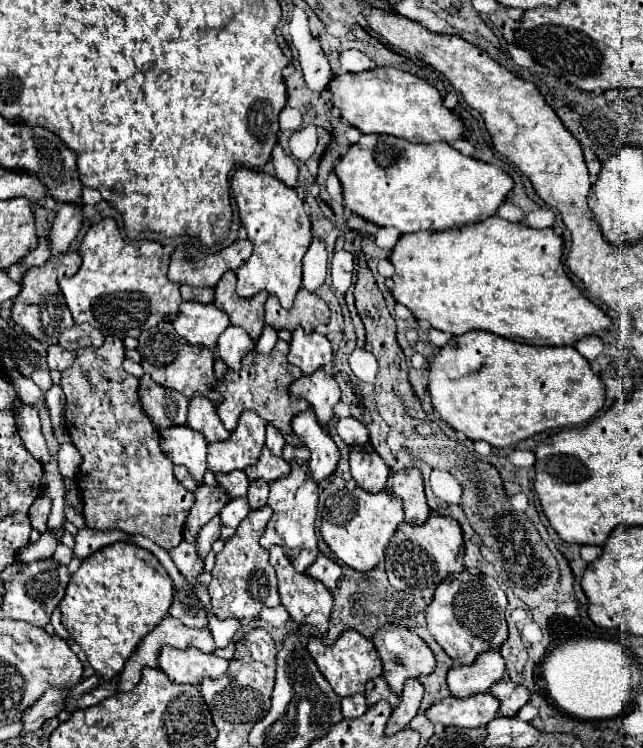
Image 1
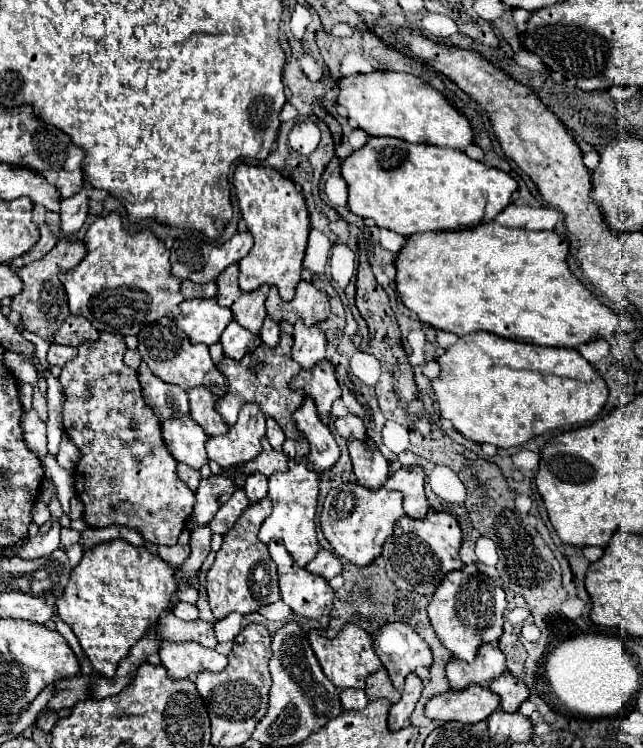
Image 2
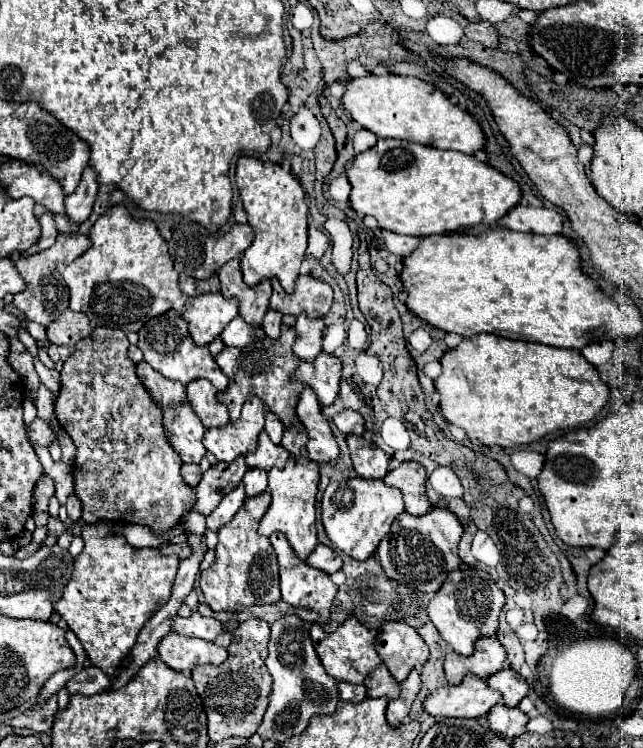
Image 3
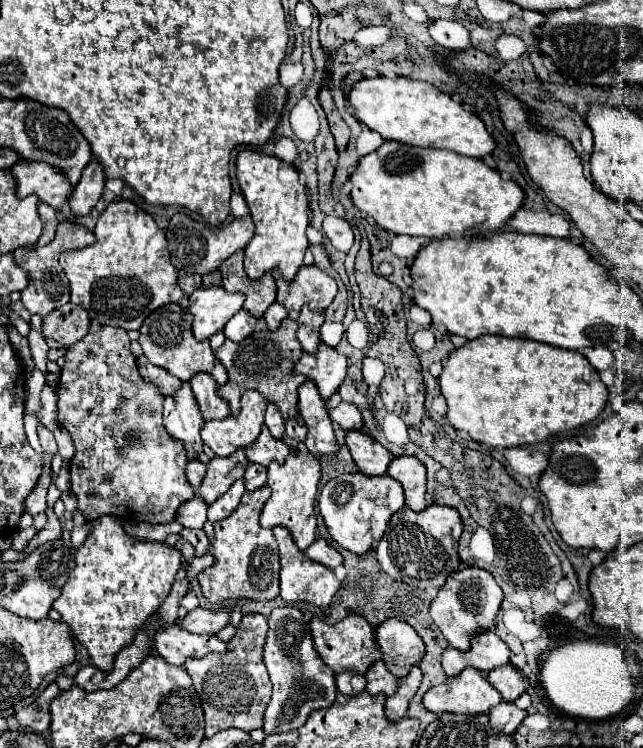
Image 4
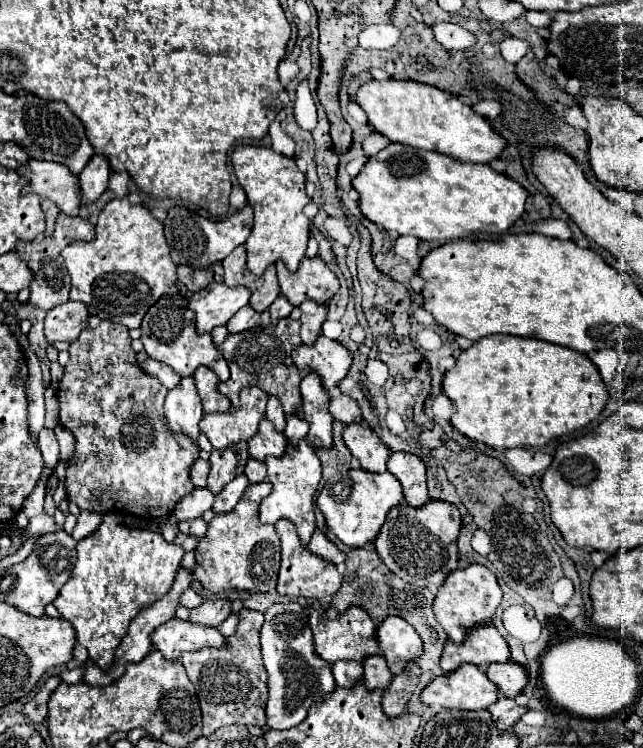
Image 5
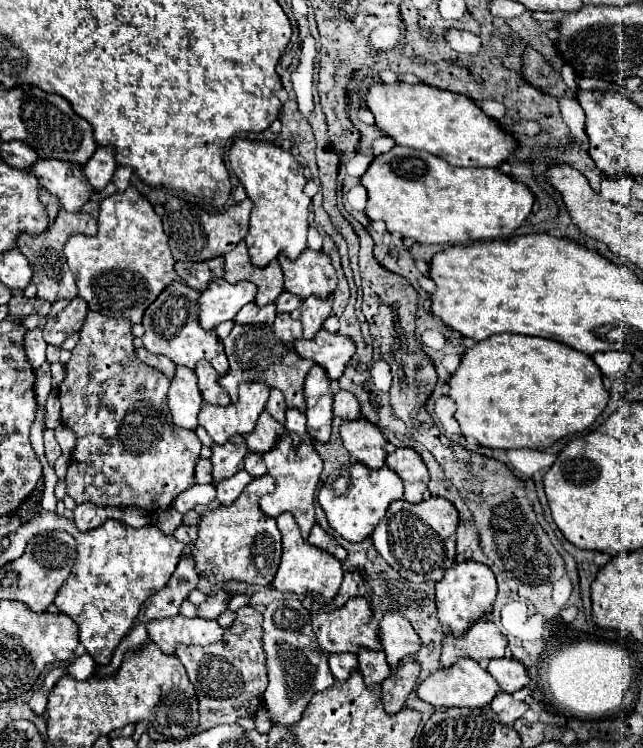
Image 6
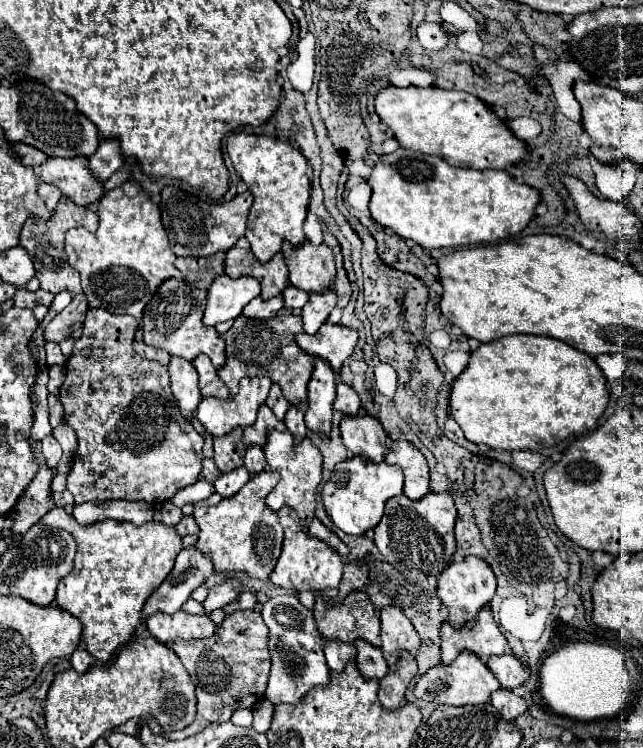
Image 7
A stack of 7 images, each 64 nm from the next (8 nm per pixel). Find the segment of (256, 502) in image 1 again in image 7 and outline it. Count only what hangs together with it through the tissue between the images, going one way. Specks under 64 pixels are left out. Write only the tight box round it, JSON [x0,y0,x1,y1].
[244,444,266,474]

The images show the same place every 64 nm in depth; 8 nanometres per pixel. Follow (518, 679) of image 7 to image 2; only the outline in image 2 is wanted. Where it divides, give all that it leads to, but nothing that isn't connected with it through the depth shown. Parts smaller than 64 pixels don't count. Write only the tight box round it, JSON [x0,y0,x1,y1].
[490,672,528,712]

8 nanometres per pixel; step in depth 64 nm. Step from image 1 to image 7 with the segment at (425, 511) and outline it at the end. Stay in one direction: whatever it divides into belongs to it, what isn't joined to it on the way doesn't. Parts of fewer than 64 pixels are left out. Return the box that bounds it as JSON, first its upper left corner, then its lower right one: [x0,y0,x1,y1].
[384,440,430,500]

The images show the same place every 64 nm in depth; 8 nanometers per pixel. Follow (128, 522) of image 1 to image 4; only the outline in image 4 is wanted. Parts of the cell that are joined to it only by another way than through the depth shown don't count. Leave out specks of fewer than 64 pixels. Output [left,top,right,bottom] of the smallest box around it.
[58,320,194,524]

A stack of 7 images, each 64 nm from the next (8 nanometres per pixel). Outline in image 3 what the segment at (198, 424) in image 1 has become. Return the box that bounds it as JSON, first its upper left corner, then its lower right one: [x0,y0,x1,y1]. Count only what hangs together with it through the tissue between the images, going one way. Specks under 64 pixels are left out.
[186,380,230,428]

